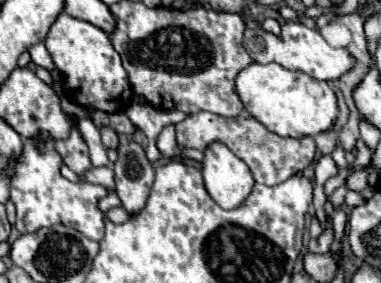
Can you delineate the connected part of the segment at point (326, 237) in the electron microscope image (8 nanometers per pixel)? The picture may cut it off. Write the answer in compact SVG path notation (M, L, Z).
M326 222L326 230L322 232L320 238L316 238L316 240L312 238L312 240L310 240L308 250L310 250L312 254L326 254L328 248L330 248L330 244L332 244L332 226L330 226L330 222Z

